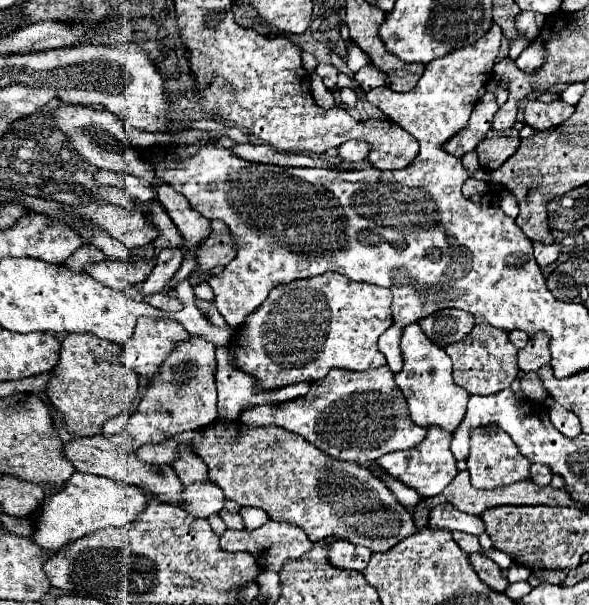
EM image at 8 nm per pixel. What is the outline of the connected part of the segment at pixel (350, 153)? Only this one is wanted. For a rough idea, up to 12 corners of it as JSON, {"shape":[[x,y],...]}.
{"shape":[[349,140],[341,144],[339,158],[345,162],[363,162],[369,144]]}

